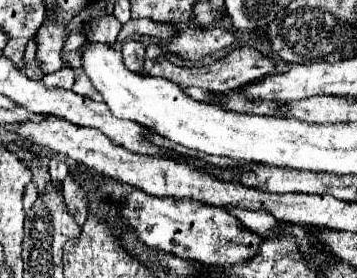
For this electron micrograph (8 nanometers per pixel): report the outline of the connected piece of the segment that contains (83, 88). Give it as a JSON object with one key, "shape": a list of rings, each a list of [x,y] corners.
{"shape":[[[80,72],[78,76],[76,76],[76,82],[74,82],[74,88],[72,88],[76,94],[82,94],[82,96],[88,96],[88,98],[92,98],[94,102],[98,102],[98,98],[102,98],[98,92],[96,92],[96,88],[92,86],[92,82],[90,82],[90,78],[84,74],[84,72]]]}

